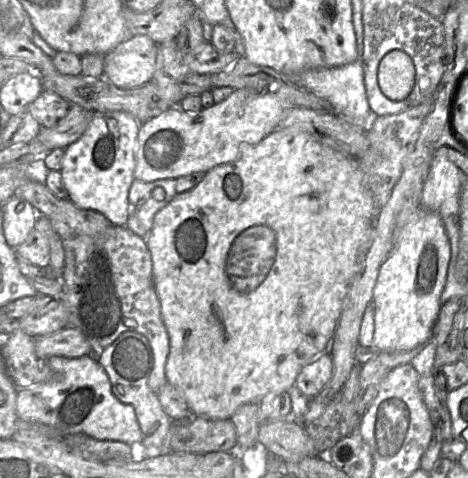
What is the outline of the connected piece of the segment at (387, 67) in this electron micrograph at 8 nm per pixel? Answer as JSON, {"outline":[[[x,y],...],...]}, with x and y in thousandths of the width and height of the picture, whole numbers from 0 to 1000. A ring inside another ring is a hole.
{"outline":[[[857,105],[829,109],[810,132],[806,165],[812,188],[829,207],[865,207],[887,169],[887,142],[878,121]]]}

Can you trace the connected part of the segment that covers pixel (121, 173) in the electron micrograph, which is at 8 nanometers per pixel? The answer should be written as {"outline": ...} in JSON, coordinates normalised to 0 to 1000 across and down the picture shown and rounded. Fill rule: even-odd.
{"outline":[[[263,232],[201,234],[186,270],[137,318],[128,364],[145,416],[171,437],[216,446],[246,473],[269,473],[274,404],[286,377],[299,257]]]}

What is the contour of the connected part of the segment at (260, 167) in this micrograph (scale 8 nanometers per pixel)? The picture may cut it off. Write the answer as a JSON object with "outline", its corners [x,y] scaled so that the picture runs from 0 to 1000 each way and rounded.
{"outline":[[[590,270],[547,303],[519,314],[502,337],[442,358],[421,389],[376,406],[331,448],[312,513],[325,544],[325,582],[344,640],[344,663],[361,705],[353,782],[357,797],[389,824],[417,870],[489,877],[519,845],[556,841],[573,822],[615,818],[630,803],[641,774],[690,741],[701,711],[714,703],[735,628],[763,567],[767,523],[786,500],[806,441],[803,421],[778,383],[761,331],[688,301],[654,276]]]}

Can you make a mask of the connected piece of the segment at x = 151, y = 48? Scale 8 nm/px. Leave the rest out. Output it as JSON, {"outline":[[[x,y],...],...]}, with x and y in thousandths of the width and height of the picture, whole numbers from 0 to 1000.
{"outline":[[[286,73],[222,119],[220,161],[259,186],[321,172],[333,136],[338,92],[310,73]]]}

